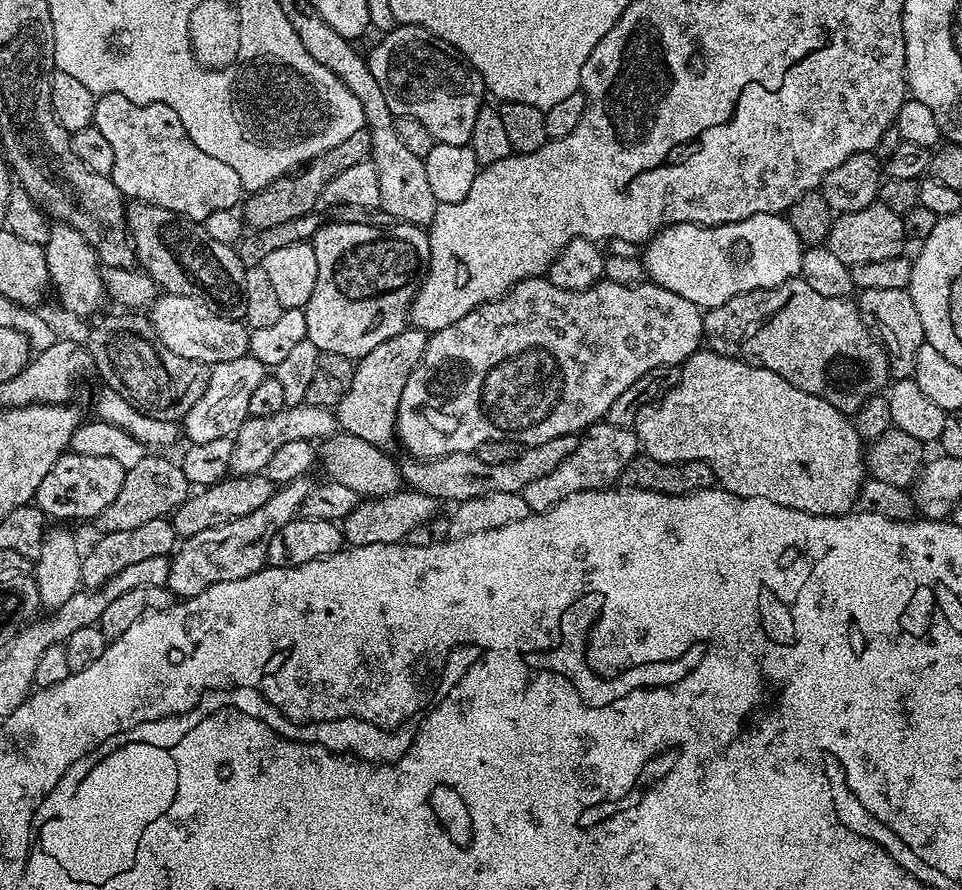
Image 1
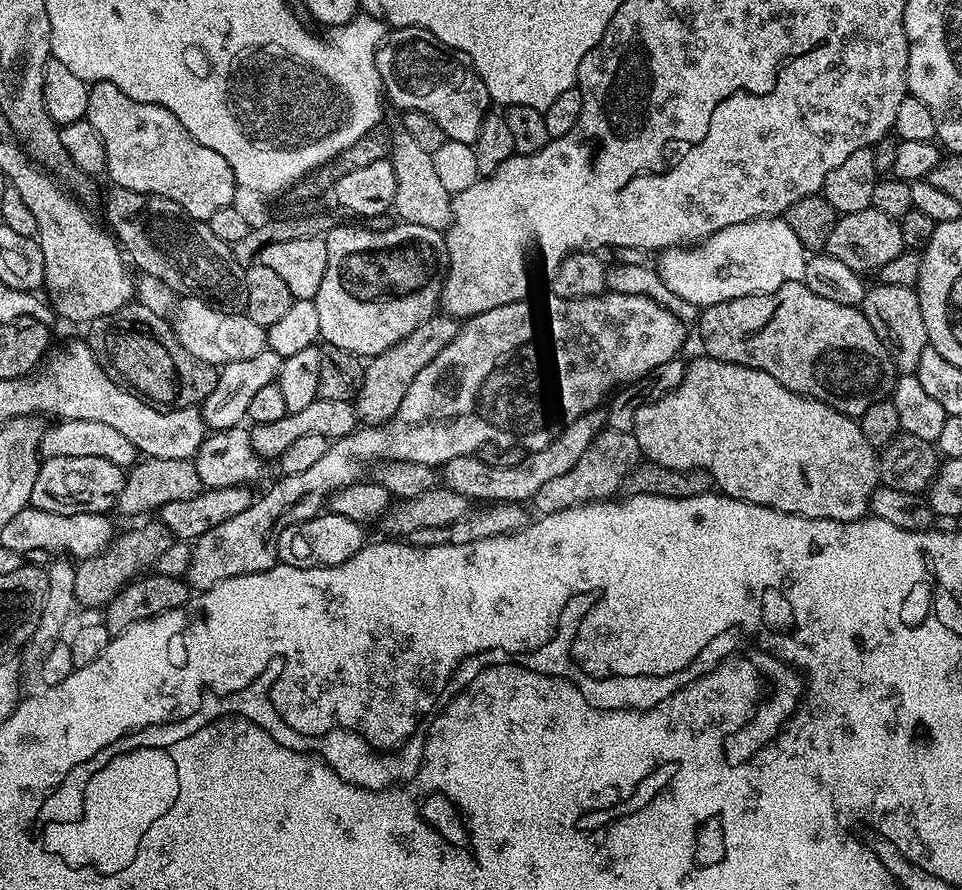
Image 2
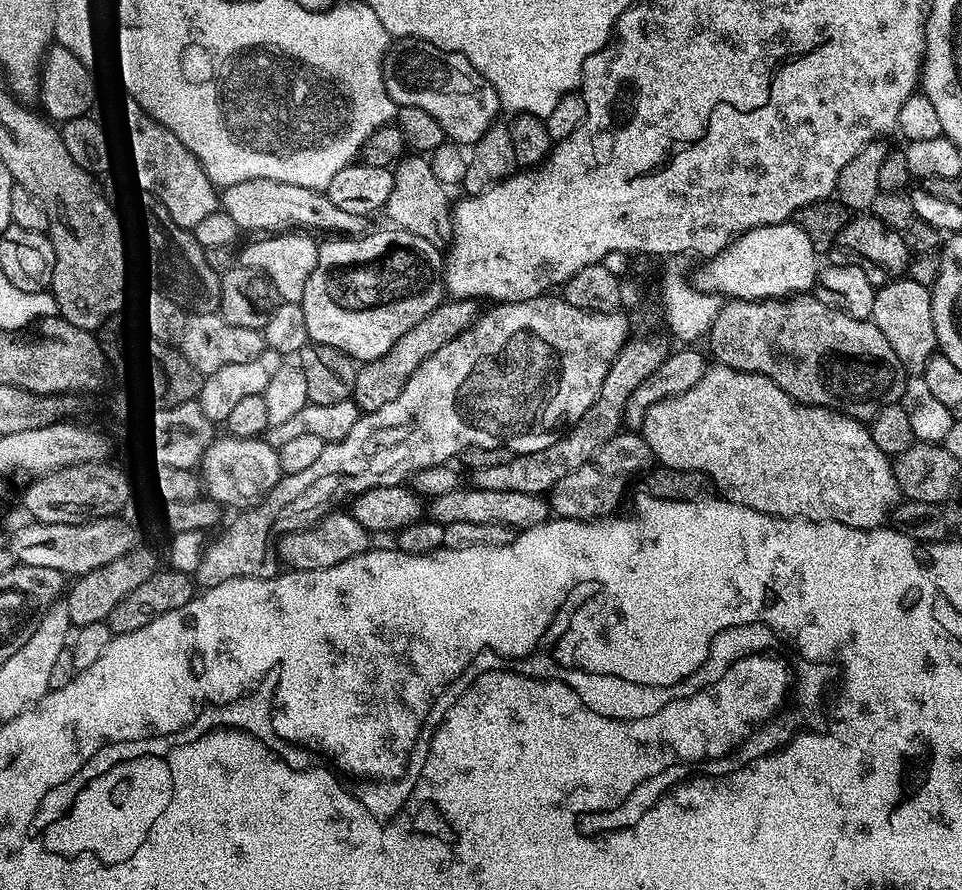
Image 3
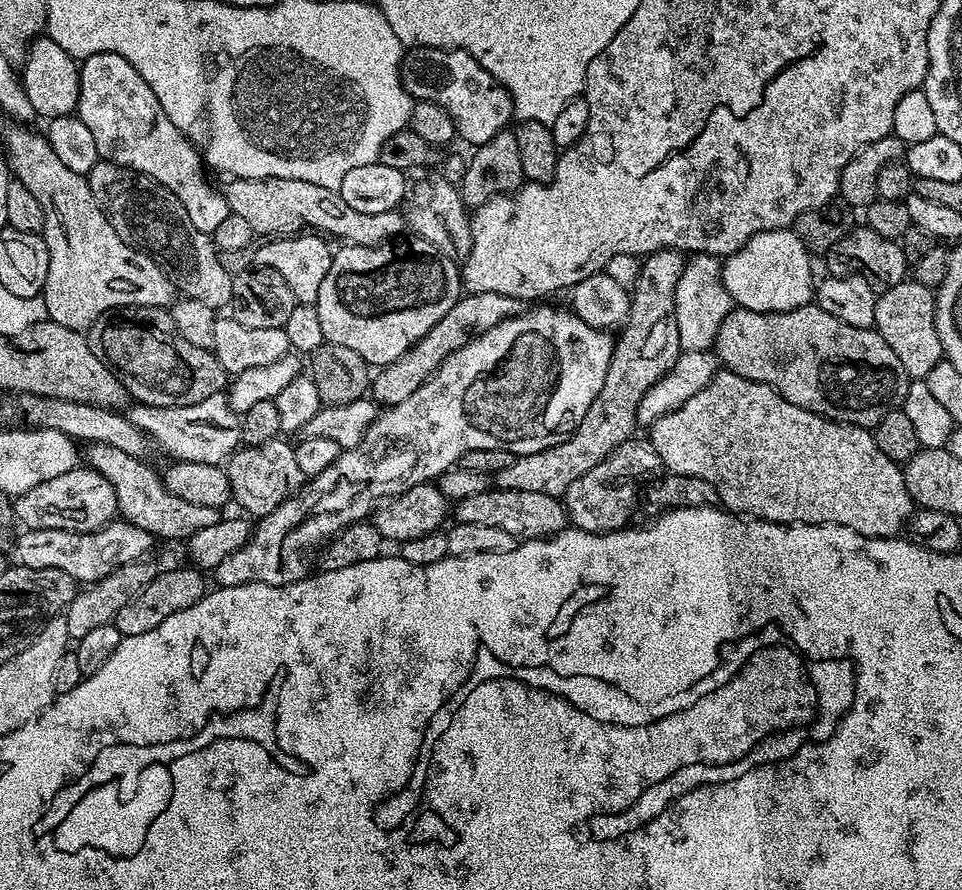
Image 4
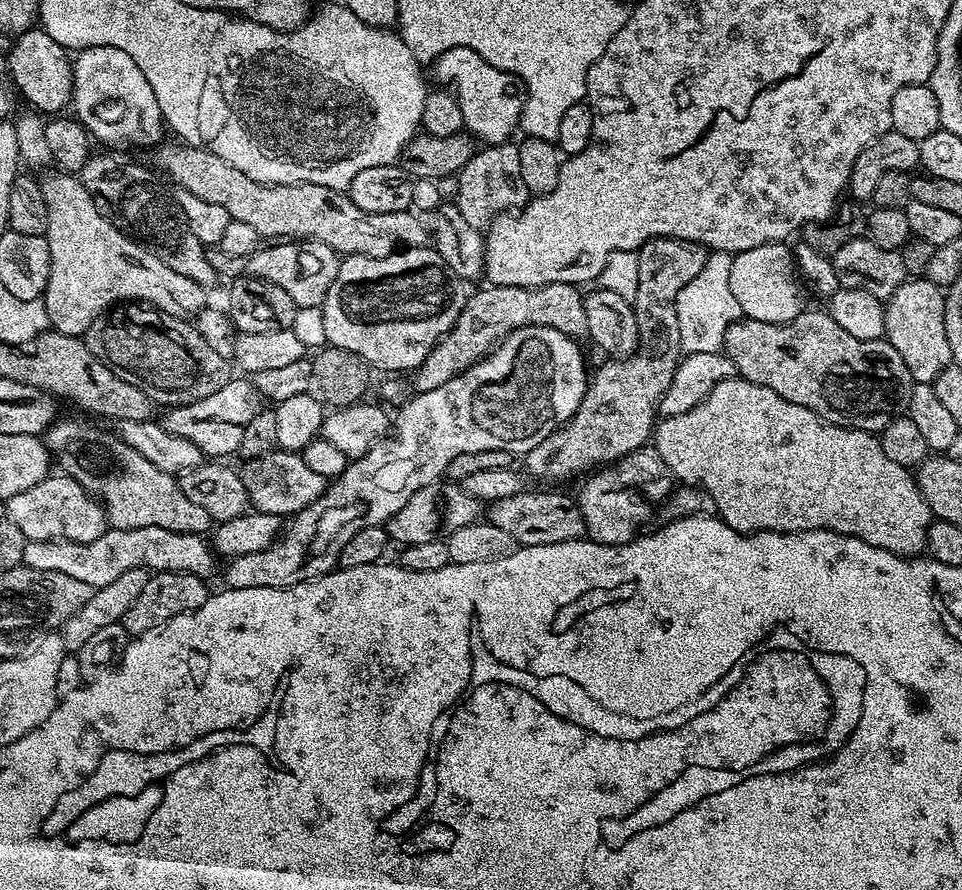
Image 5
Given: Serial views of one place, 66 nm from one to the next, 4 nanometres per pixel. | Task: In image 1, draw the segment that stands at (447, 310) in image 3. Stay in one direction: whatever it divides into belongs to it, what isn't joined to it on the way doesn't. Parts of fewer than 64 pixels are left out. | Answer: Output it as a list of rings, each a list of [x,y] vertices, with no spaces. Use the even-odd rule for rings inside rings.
[[[405,327],[406,330],[400,334],[375,343],[371,351],[363,353],[360,360],[355,363],[352,372],[350,386],[340,399],[336,402],[334,415],[337,419],[337,425],[341,431],[354,437],[362,438],[363,441],[370,442],[376,448],[385,449],[391,440],[396,436],[397,410],[400,409],[402,390],[405,389],[406,382],[413,372],[413,366],[421,360],[425,346],[428,344],[429,335],[421,328]]]

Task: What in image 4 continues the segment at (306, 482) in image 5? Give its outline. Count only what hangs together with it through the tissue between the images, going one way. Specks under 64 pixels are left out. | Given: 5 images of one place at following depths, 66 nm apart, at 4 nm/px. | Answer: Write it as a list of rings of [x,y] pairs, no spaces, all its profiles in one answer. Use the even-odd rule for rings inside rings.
[[[280,438],[256,447],[240,446],[226,460],[231,499],[236,500],[240,508],[245,508],[247,515],[252,518],[261,518],[278,507],[287,499],[293,490],[299,489],[302,484],[302,475],[298,464],[294,462],[293,447],[283,444]]]

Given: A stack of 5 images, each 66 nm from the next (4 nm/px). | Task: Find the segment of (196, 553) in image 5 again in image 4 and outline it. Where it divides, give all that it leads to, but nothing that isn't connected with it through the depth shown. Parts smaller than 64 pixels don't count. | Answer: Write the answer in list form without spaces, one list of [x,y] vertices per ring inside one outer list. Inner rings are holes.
[[[116,518],[111,524],[96,532],[71,532],[70,530],[54,530],[33,526],[29,532],[22,531],[15,537],[15,563],[38,568],[53,568],[70,574],[78,582],[85,585],[106,578],[118,566],[126,566],[135,560],[143,560],[149,555],[154,538],[146,530],[129,524],[124,518]]]

